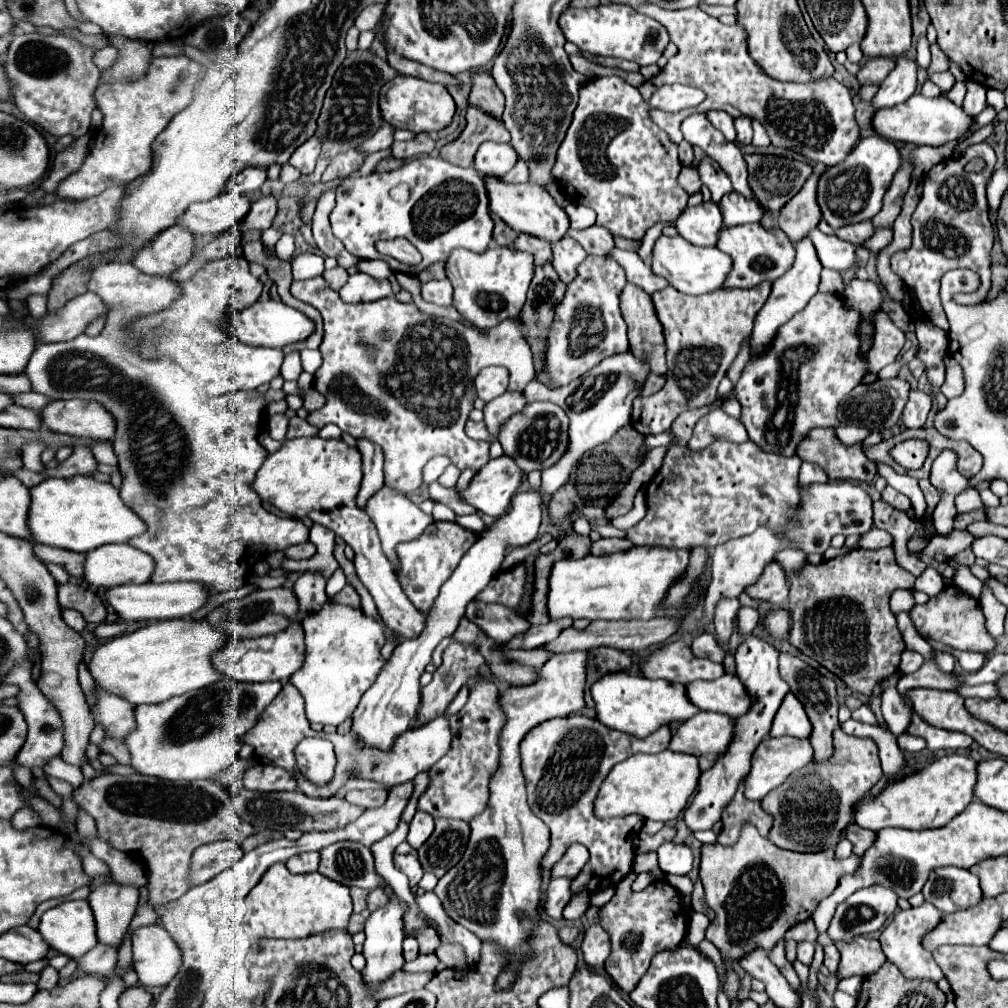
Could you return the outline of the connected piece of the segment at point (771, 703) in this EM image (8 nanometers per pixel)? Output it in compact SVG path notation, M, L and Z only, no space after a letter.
M746 636L742 640L742 644L736 648L734 658L736 658L736 666L738 666L738 678L742 680L742 684L746 686L746 690L754 702L752 702L752 708L744 716L736 718L736 732L734 732L734 740L732 740L728 752L722 756L720 762L716 762L710 770L706 770L700 776L700 788L698 788L692 804L684 810L684 822L692 832L710 830L720 820L724 808L734 800L740 780L750 772L752 752L756 750L760 740L764 740L764 736L768 736L768 732L770 732L772 718L774 718L776 710L780 708L784 696L788 694L788 684L778 674L778 654L780 654L778 648L774 648L772 644L768 644L766 640L762 640L758 636Z

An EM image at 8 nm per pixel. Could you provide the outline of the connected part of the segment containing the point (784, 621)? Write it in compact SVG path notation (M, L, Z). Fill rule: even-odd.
M780 608L780 610L770 610L766 620L764 620L770 636L786 640L790 634L790 612Z

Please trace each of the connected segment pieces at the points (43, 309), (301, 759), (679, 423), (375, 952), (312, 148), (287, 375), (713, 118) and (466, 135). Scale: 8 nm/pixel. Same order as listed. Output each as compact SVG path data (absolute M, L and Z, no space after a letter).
M37 294L30 295L27 299L29 315L35 320L41 319L47 312L47 297Z
M304 738L296 746L298 768L316 784L326 784L332 778L336 756L334 748L324 738Z
M716 400L716 404L712 404L712 406L708 406L708 408L698 408L698 410L682 412L682 414L674 420L674 424L672 424L672 428L670 428L670 432L678 438L678 444L686 446L688 440L690 440L690 436L692 436L692 428L694 428L694 424L696 424L704 414L708 414L710 410L720 408L720 404L722 404L722 402Z
M388 898L388 904L384 904L382 908L374 910L368 918L366 918L366 940L364 940L364 958L366 958L366 968L362 970L364 982L370 988L378 988L386 978L392 976L394 970L404 966L404 956L402 956L402 940L404 940L404 930L402 930L402 906L396 898Z
M312 136L308 142L304 142L300 148L296 148L296 152L290 158L290 164L294 168L298 168L302 174L312 174L318 154L320 154L320 140L316 136Z
M292 350L286 354L284 364L282 364L282 378L284 380L298 380L302 374L302 364L300 364L300 352Z
M712 110L712 112L706 112L706 118L712 122L714 128L718 128L726 140L736 140L736 130L734 130L734 118L728 116L726 112L720 112L720 110Z
M470 106L466 120L468 120L468 124L462 130L460 138L440 150L440 156L444 160L448 160L456 166L468 168L468 166L472 166L474 154L482 142L486 142L486 140L510 142L510 134L504 128L504 124L500 120L496 120L494 116L488 116L480 108Z

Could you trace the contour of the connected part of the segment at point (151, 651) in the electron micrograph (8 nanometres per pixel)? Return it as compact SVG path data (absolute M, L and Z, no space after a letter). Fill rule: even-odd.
M164 620L152 622L132 634L124 634L102 644L88 664L98 690L116 694L134 706L160 704L172 696L204 688L222 678L212 666L212 654L230 640L228 632L214 630L206 620Z

